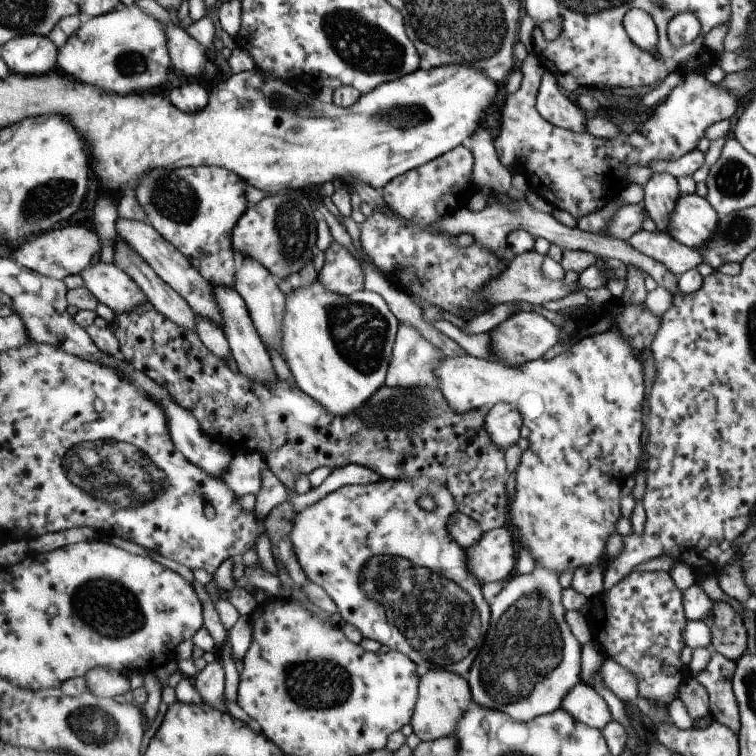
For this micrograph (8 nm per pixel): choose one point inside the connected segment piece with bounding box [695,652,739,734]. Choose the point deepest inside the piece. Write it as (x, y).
(715, 677)

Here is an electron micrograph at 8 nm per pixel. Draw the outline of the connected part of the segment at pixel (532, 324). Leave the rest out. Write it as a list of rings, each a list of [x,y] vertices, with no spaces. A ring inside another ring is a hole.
[[[533,310],[528,312],[519,311],[513,316],[509,316],[509,320],[505,320],[497,328],[493,328],[489,332],[489,340],[491,346],[493,346],[493,352],[503,362],[508,362],[509,365],[522,365],[541,359],[545,352],[549,352],[553,346],[557,346],[561,342],[559,334],[561,334],[559,327],[547,320],[543,314]]]

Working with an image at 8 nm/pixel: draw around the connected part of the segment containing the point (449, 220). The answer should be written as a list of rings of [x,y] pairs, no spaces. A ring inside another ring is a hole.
[[[511,188],[509,190],[509,196],[511,200],[517,204],[517,208],[511,208],[511,204],[503,204],[495,198],[491,198],[482,211],[468,210],[465,207],[463,210],[458,210],[456,213],[441,218],[440,221],[435,222],[433,227],[437,227],[440,230],[440,234],[444,234],[447,238],[457,238],[461,234],[471,234],[475,242],[481,246],[481,248],[487,248],[491,250],[493,254],[497,254],[499,260],[507,260],[507,264],[513,258],[513,253],[508,250],[507,238],[513,231],[525,230],[530,232],[535,238],[543,237],[549,241],[549,243],[557,244],[563,250],[591,252],[591,254],[615,260],[621,260],[625,264],[633,264],[637,269],[643,272],[646,276],[651,276],[656,286],[663,286],[665,290],[670,292],[672,296],[681,294],[677,288],[677,276],[673,276],[665,266],[661,266],[659,262],[647,258],[645,254],[637,252],[637,248],[633,248],[629,244],[628,240],[623,238],[617,238],[617,236],[607,236],[602,234],[593,234],[592,232],[585,232],[578,226],[569,228],[557,218],[553,217],[553,214],[543,214],[539,210],[535,210],[529,202],[527,202],[527,190],[519,190],[519,188]]]

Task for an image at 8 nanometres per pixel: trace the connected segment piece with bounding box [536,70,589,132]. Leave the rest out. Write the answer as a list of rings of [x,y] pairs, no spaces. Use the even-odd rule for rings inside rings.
[[[549,70],[544,74],[537,99],[537,110],[545,120],[555,126],[573,132],[585,132],[589,115],[563,94],[557,82],[557,75],[558,73]]]

